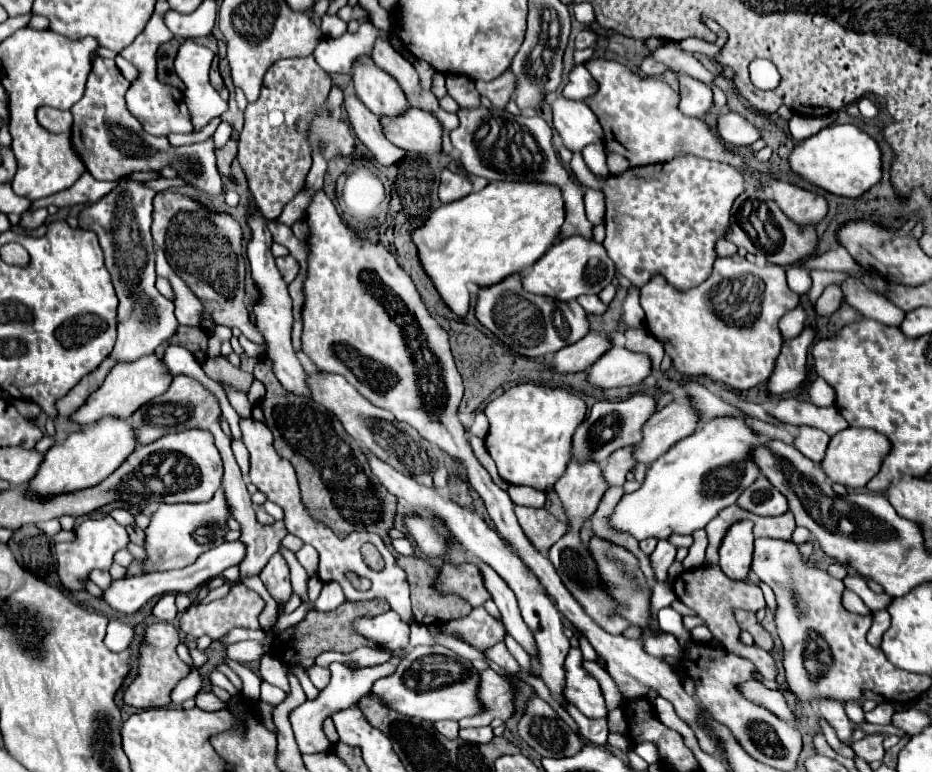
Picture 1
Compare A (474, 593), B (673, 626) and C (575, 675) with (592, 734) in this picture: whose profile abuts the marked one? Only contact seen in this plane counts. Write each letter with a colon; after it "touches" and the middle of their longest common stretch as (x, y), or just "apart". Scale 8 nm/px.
A: apart
B: apart
C: touches (586, 715)

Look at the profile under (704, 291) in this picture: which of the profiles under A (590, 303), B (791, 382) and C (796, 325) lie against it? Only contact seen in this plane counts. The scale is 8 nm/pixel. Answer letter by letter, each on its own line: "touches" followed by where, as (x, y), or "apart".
A: apart
B: touches (774, 362)
C: touches (781, 318)

